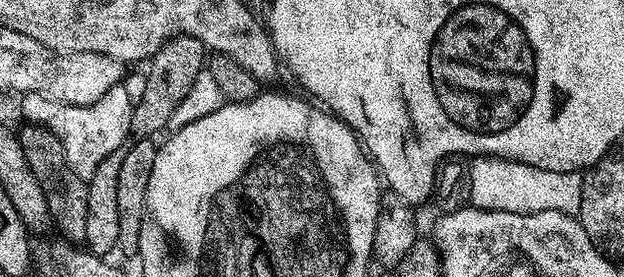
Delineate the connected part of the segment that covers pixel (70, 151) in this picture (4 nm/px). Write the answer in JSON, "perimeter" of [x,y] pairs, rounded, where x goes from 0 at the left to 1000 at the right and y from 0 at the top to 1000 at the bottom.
{"perimeter":[[[199,300],[179,307],[170,343],[163,343],[149,379],[107,379],[74,357],[59,336],[40,336],[30,354],[32,394],[38,404],[40,440],[67,451],[93,487],[106,588],[112,588],[112,617],[139,657],[151,617],[157,617],[157,588],[163,588],[170,560],[192,552],[207,505],[215,350],[213,339],[205,339],[202,310]]]}

